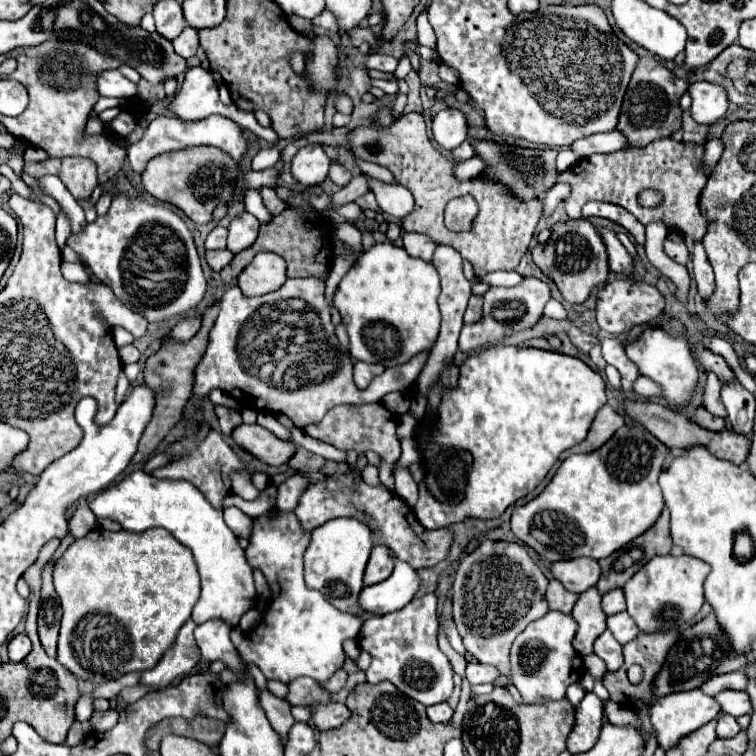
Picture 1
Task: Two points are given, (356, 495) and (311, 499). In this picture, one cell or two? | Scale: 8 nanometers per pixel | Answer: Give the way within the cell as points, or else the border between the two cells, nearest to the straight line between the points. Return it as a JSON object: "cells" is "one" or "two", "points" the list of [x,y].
{"cells":"one","points":[[336,493]]}

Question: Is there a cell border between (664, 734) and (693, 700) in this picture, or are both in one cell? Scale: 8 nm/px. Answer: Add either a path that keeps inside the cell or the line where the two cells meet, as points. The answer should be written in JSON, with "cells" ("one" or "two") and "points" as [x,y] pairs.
{"cells":"one","points":[[678,717]]}

